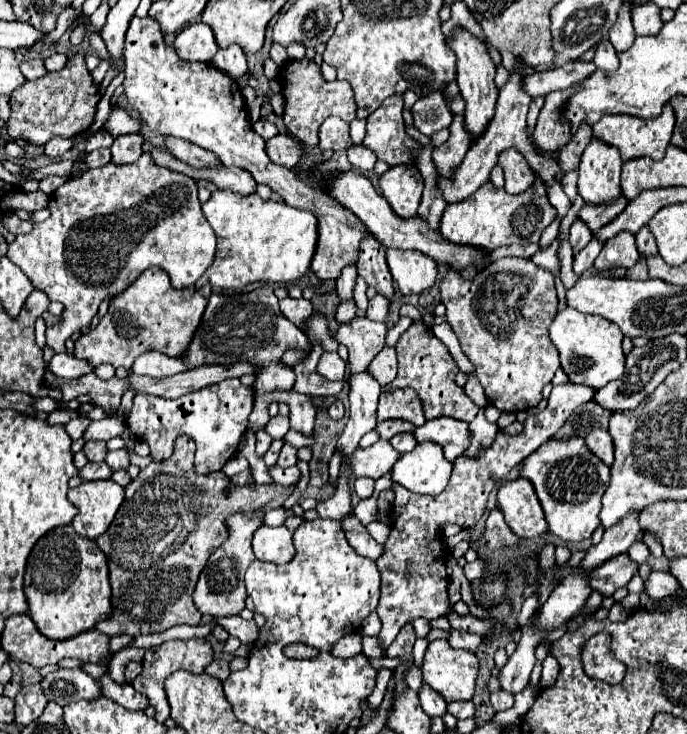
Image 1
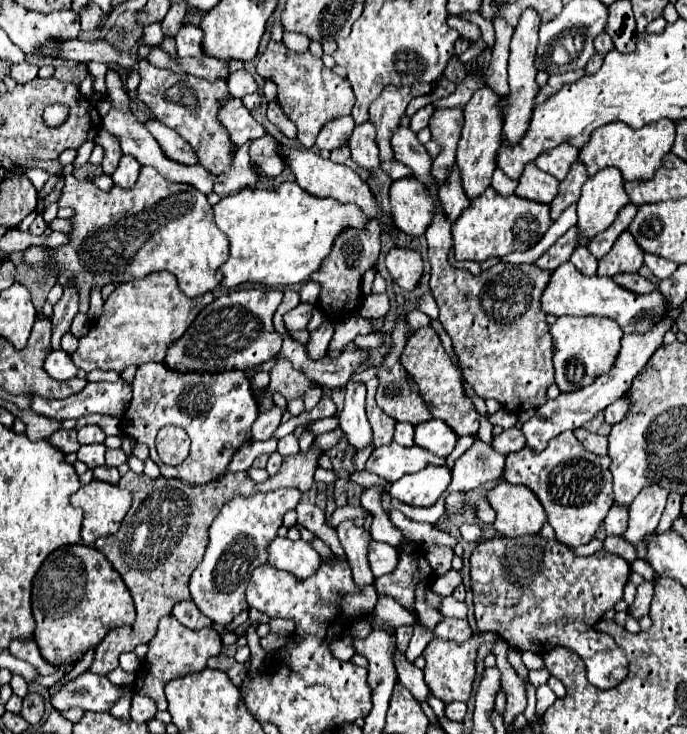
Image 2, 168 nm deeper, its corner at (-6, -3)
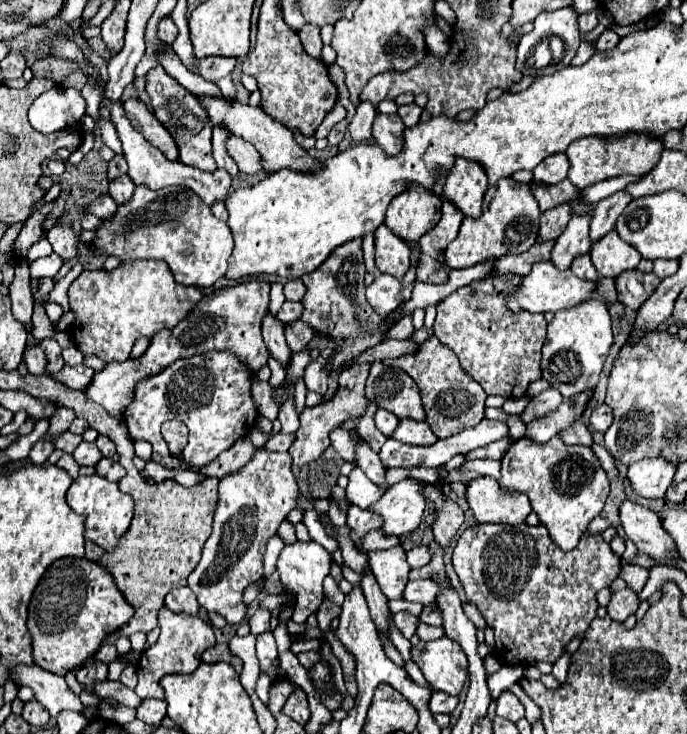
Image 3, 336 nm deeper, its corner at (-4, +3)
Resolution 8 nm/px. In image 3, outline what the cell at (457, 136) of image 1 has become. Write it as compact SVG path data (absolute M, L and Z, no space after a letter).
M444 198L442 200L442 218L440 218L440 222L420 238L422 252L426 252L430 256L436 256L440 250L444 250L454 240L454 236L458 234L462 218L464 218L464 214L452 202L448 202Z

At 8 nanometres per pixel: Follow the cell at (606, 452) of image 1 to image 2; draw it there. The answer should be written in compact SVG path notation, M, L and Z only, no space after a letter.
M584 428L576 430L574 434L576 434L576 438L580 440L580 444L584 446L584 450L588 450L588 452L592 452L592 454L600 454L600 456L604 456L604 454L606 454L608 438L598 436L598 434L592 434L592 432L584 430Z

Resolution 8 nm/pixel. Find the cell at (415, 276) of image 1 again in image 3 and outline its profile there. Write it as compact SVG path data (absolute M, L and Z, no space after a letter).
M386 224L376 228L376 266L380 272L402 280L410 268L410 256L412 252L408 244L398 238Z

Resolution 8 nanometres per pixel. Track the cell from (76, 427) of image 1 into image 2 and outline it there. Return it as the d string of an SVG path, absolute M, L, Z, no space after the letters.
M72 428L72 430L58 430L58 432L54 432L54 434L48 438L48 442L50 442L54 448L58 448L60 452L64 452L64 454L76 452L76 450L80 448L80 444L78 444L78 440L76 440L76 430L74 430L74 428Z

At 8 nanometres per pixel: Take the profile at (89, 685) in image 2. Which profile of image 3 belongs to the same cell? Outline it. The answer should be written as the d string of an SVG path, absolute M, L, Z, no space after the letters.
M102 680L102 682L96 682L92 686L92 692L94 696L98 696L100 700L116 700L118 704L124 704L124 706L130 706L130 708L136 708L142 698L136 696L134 690L130 690L128 686L124 686L122 682L114 682L114 680Z

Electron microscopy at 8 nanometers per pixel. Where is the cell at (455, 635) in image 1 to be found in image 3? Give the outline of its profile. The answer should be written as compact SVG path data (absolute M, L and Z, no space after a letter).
M430 604L430 606L424 608L424 612L420 614L420 620L426 622L426 624L430 624L430 626L442 626L444 624L442 610L438 606L434 606L434 604Z

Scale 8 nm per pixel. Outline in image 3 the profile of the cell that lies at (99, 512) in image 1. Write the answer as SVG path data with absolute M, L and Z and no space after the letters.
M98 474L92 476L78 476L70 490L68 490L68 506L76 512L76 514L84 514L86 516L86 540L96 542L98 546L110 550L116 546L118 536L122 536L128 528L130 528L130 520L132 520L132 512L134 512L134 500L122 492L118 488L116 482L108 482L106 478L100 478Z

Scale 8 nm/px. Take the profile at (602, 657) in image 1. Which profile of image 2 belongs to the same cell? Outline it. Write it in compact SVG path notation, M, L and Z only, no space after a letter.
M524 534L524 536L518 536L518 538L490 538L490 540L480 540L470 556L470 584L472 584L472 592L474 592L474 618L476 618L476 626L480 632L494 632L498 634L500 638L504 638L512 648L520 650L520 652L534 652L534 654L544 654L556 646L562 646L562 648L568 648L572 652L576 652L582 662L586 664L586 670L588 670L588 682L594 684L596 688L602 688L602 690L608 690L608 688L614 688L616 684L620 684L624 678L626 678L626 672L628 672L628 660L624 656L624 650L616 646L613 638L607 634L596 632L594 630L594 624L604 616L606 610L614 608L614 604L618 600L622 600L622 590L624 590L624 584L628 582L628 576L630 576L630 564L616 556L616 554L610 554L610 552L604 552L604 550L598 550L596 554L592 556L586 556L586 558L580 558L574 554L572 548L560 544L558 540L548 540L548 538L542 538L540 534Z

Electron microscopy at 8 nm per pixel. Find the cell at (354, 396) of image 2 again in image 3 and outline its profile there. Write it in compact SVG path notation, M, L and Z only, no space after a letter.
M350 428L348 432L350 432L352 442L354 442L354 446L356 446L356 462L358 462L358 468L360 468L374 484L378 484L378 486L382 486L384 490L388 490L388 484L384 482L384 472L386 472L386 468L382 466L378 454L370 448L370 444L368 444L366 440L360 438L358 432L354 432L354 428Z

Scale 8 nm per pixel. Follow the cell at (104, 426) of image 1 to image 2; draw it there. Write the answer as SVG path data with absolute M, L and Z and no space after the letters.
M84 426L78 430L78 442L80 444L94 444L94 442L104 442L104 432L100 426Z

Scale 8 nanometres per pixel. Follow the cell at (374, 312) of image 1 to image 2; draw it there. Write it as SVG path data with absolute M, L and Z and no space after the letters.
M370 294L364 298L362 306L360 306L360 316L364 318L384 318L390 310L390 300L388 294Z

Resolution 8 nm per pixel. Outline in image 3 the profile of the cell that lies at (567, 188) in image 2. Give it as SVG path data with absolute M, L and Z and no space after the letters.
M558 204L558 208L546 210L540 216L540 234L538 240L554 240L562 234L570 220L570 204Z

